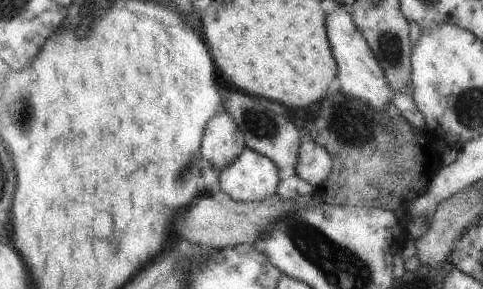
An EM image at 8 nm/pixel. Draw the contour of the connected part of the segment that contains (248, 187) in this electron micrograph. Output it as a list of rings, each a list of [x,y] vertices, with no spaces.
[[[246,147],[234,162],[218,171],[219,189],[235,201],[263,201],[277,191],[279,168],[267,156]]]

